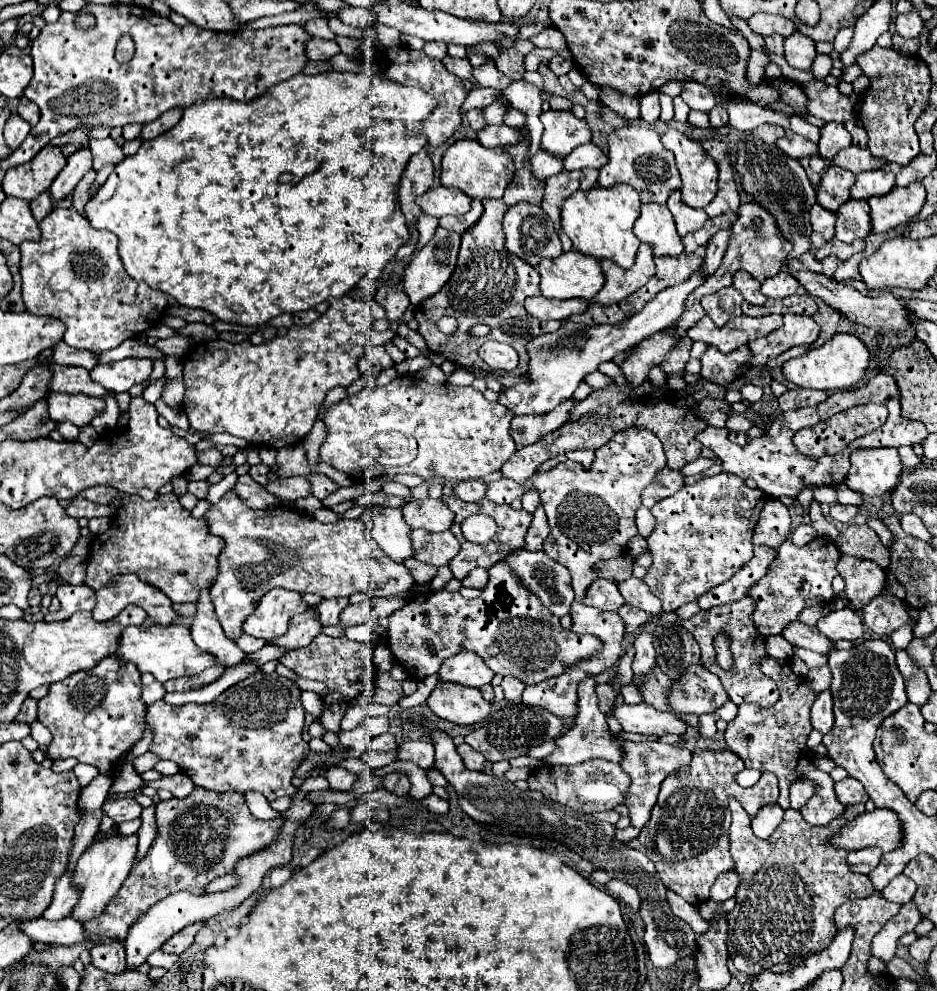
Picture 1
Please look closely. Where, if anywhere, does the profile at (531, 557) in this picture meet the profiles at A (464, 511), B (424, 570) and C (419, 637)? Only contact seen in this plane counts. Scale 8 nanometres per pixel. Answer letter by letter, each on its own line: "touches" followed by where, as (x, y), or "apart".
A: touches (511, 552)
B: apart
C: touches (530, 590)

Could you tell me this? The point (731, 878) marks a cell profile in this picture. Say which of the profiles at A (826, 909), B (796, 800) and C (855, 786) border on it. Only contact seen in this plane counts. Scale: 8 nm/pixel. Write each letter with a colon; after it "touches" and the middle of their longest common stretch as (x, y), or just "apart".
A: touches (738, 882)
B: apart
C: apart

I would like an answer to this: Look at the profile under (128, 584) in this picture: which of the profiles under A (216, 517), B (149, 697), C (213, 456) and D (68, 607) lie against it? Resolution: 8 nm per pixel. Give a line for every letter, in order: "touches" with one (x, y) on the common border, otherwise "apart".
A: apart
B: apart
C: apart
D: touches (95, 600)

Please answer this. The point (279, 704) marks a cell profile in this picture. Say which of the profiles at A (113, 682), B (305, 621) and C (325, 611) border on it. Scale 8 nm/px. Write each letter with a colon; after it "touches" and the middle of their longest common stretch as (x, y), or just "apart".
A: touches (144, 716)
B: apart
C: apart

